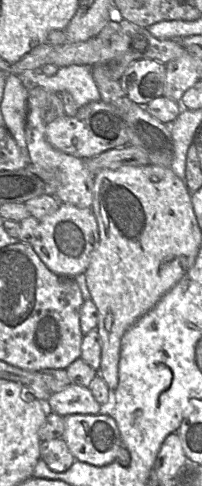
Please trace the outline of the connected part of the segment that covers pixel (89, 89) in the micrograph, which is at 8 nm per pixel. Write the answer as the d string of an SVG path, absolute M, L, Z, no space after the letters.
M69 65L61 67L52 76L44 75L40 70L21 76L29 85L38 85L49 92L70 93L79 108L101 100L94 81L91 66Z

